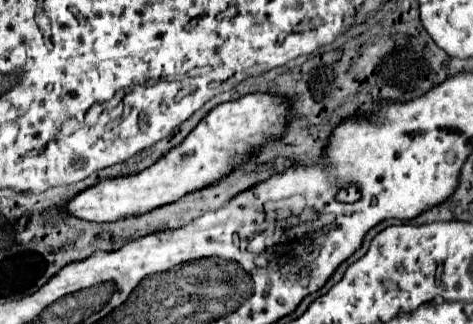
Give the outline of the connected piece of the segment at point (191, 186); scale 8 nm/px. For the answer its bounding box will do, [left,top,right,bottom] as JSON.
[65,93,289,223]

